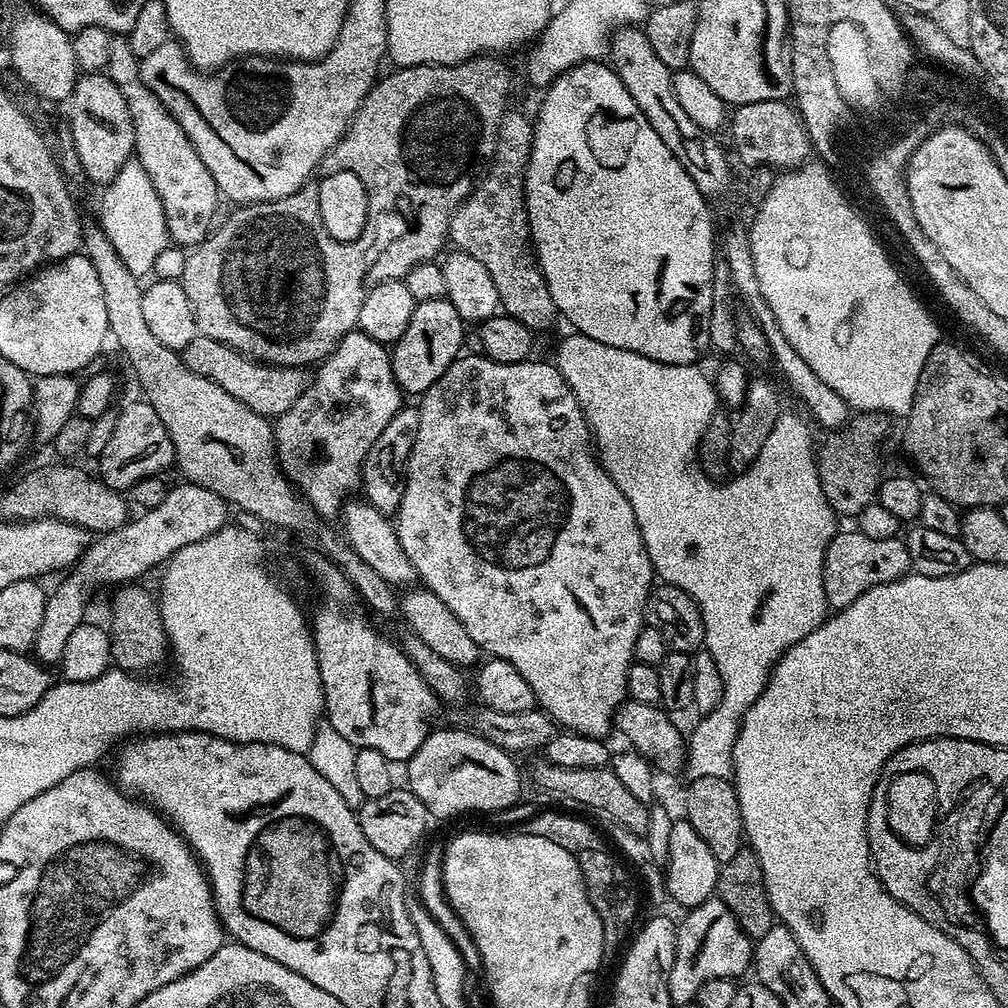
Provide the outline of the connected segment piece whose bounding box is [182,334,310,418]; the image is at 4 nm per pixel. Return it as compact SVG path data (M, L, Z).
M199 334L185 346L182 357L185 366L195 375L213 380L230 397L265 418L279 418L286 410L293 408L310 383L309 377L304 377L304 368L280 368L277 364L262 364L259 360L252 360L226 347L222 342L214 342L214 338Z

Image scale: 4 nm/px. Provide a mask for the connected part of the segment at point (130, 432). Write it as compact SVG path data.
M137 398L133 404L116 412L114 434L110 434L110 442L106 442L106 450L98 457L98 475L105 484L117 490L131 489L142 478L160 476L168 467L173 467L176 459L175 448L166 426L143 398Z

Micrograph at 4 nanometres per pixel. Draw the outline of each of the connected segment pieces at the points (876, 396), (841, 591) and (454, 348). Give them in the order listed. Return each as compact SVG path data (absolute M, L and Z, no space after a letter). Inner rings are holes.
M805 162L795 170L777 175L765 200L755 209L756 217L753 218L752 224L747 225L750 254L754 256L754 271L758 274L758 286L762 288L762 294L770 310L774 310L774 318L782 334L790 342L790 346L804 359L806 366L810 366L810 370L814 370L814 374L818 374L818 378L822 378L822 382L830 386L830 390L834 390L846 401L849 409L860 412L887 412L893 417L907 417L908 411L912 409L912 399L916 393L916 383L922 374L922 366L930 350L938 343L936 324L932 321L931 314L916 301L915 294L904 285L904 276L900 272L892 273L896 266L888 268L888 264L885 264L884 256L881 256L881 252L873 245L868 232L865 231L865 221L856 217L855 210L844 201L839 186L832 181L831 174L823 168L825 165L820 162L812 163Z
M858 530L837 531L824 555L822 582L826 590L826 602L832 610L849 608L859 596L866 594L866 590L895 580L903 580L909 572L908 548L903 539L896 536L866 538L866 534Z
M447 298L443 300L421 300L406 322L402 338L391 345L392 369L401 393L419 397L458 359L465 347L466 321L454 310Z

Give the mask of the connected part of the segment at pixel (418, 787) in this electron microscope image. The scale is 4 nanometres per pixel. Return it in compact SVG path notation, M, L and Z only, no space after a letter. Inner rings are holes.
M463 726L429 731L428 737L406 762L408 791L414 793L433 817L460 816L463 812L500 812L520 796L520 772L509 753L494 746L486 738L475 736Z

